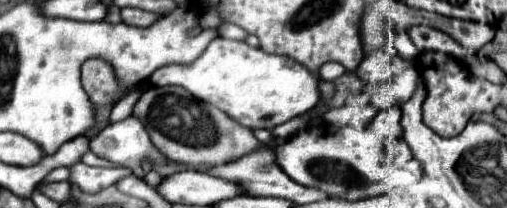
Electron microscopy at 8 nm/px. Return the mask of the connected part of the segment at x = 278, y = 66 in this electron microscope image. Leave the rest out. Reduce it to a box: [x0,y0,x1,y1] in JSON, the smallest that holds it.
[149,38,319,128]

